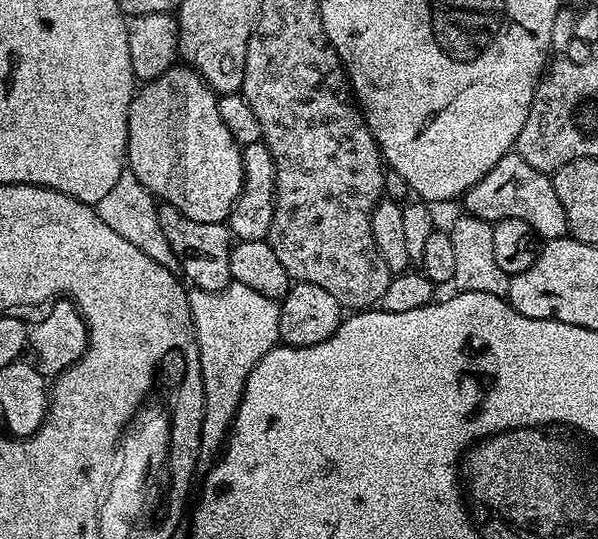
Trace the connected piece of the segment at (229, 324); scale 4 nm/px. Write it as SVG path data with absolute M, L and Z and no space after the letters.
M230 284L225 290L189 289L188 303L192 313L192 326L196 330L196 347L200 353L204 385L204 419L200 433L199 461L211 463L221 447L227 443L250 372L256 367L256 363L262 360L262 356L269 354L280 342L280 302L262 296L262 292L254 292L254 288Z

